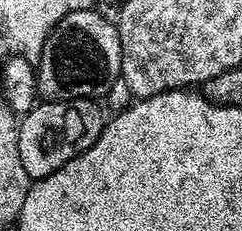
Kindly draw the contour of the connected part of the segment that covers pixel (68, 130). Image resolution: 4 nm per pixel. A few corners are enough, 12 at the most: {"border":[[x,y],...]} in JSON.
{"border":[[94,99],[71,100],[63,146],[51,146],[46,102],[18,121],[21,166],[32,182],[89,150],[105,115]]}

